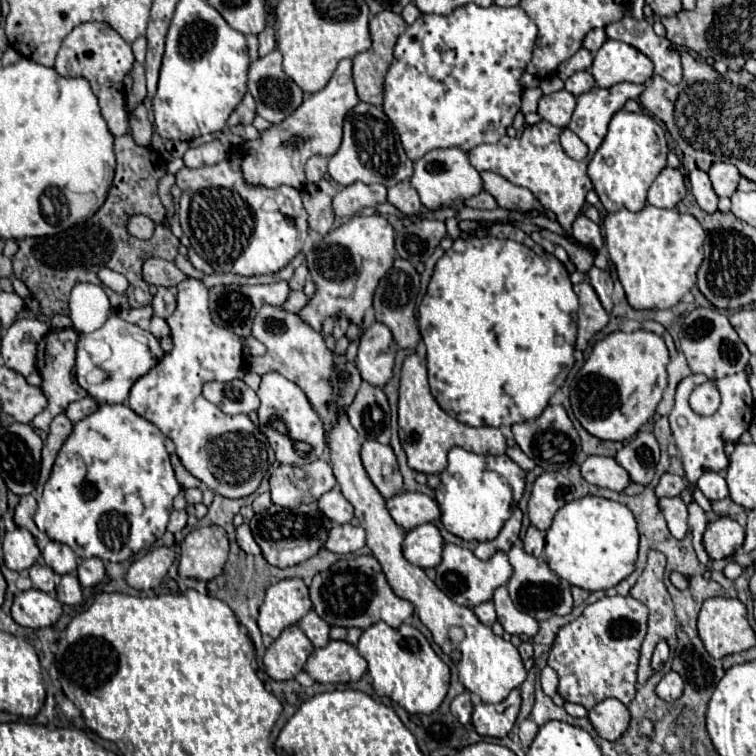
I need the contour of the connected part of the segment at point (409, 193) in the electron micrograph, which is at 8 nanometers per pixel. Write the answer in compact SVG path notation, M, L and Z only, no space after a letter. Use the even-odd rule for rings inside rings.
M400 181L398 185L388 189L388 203L398 207L400 211L404 211L406 215L422 211L420 197L418 197L416 189L410 185L410 181Z

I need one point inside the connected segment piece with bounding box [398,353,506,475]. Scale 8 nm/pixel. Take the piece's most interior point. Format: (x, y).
(431, 434)

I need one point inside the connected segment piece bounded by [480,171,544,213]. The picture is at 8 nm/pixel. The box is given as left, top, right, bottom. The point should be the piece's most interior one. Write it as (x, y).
(509, 196)

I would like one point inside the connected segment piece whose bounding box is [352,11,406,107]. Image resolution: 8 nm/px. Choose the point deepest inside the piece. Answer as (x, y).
(370, 67)

